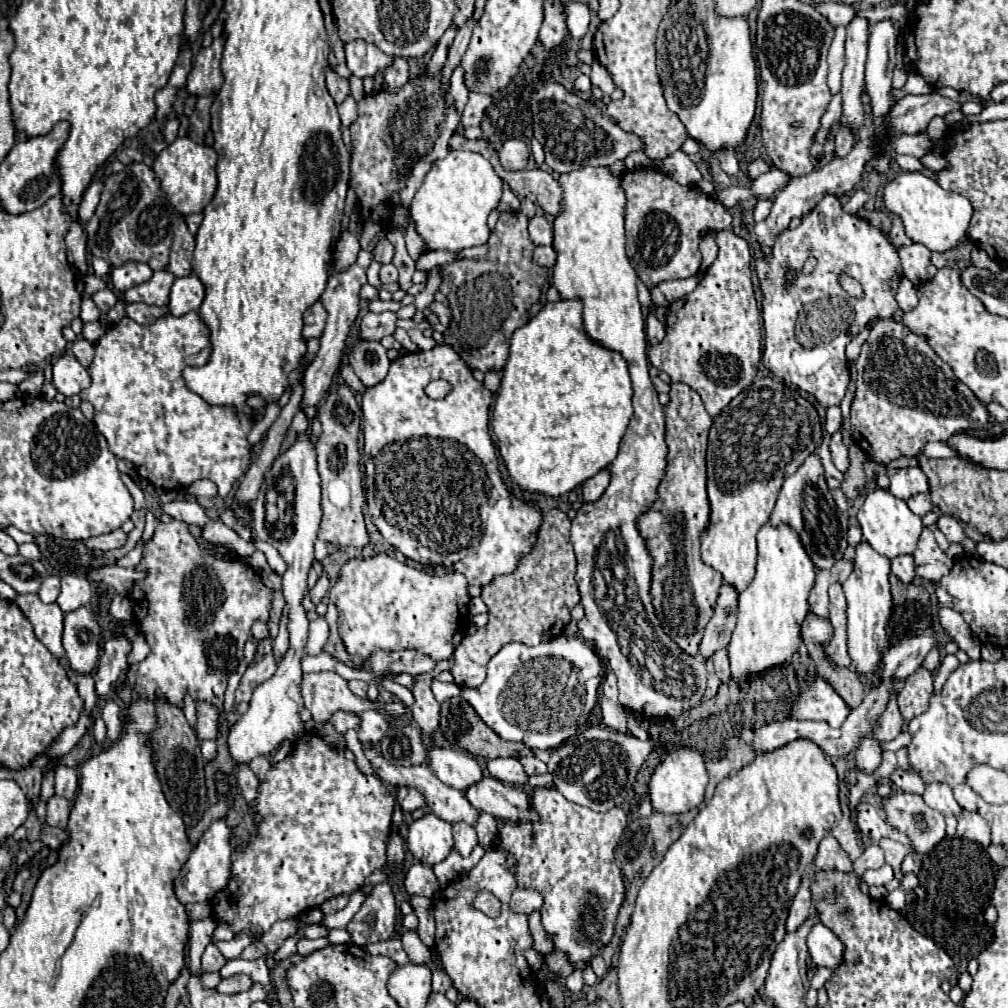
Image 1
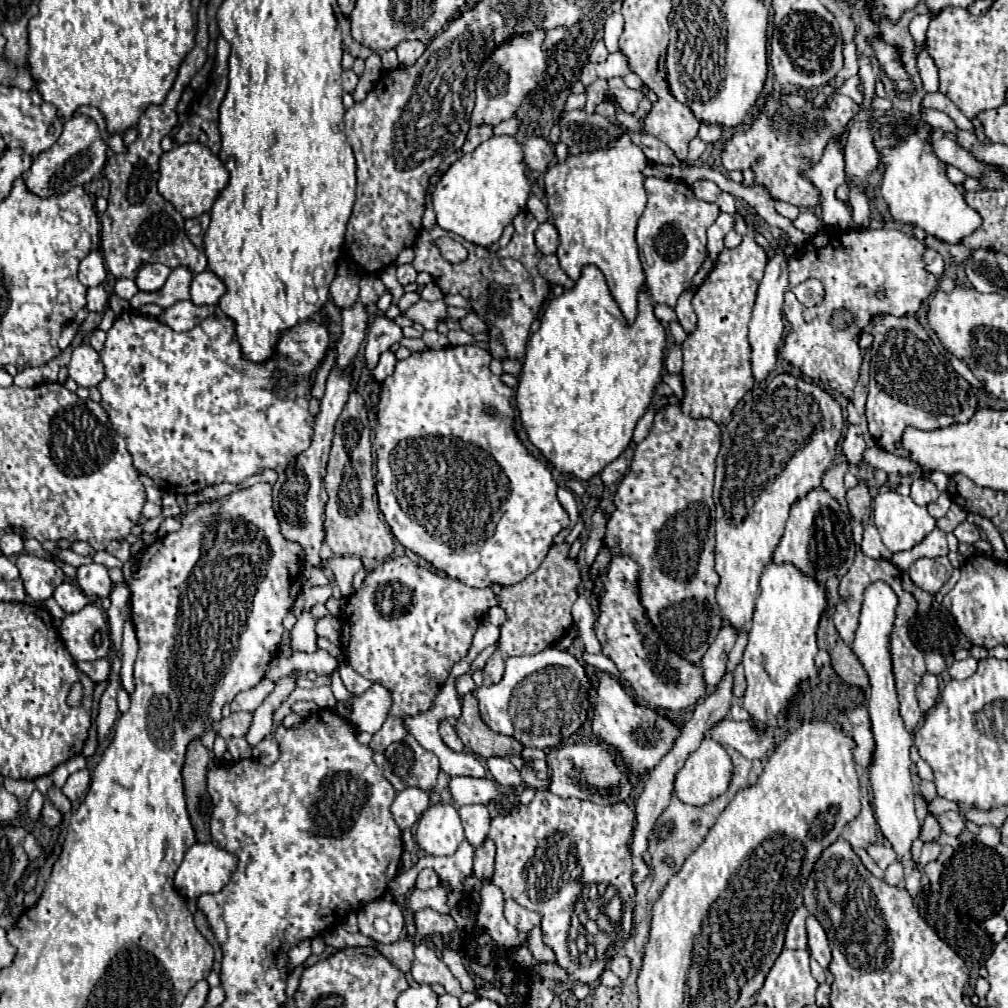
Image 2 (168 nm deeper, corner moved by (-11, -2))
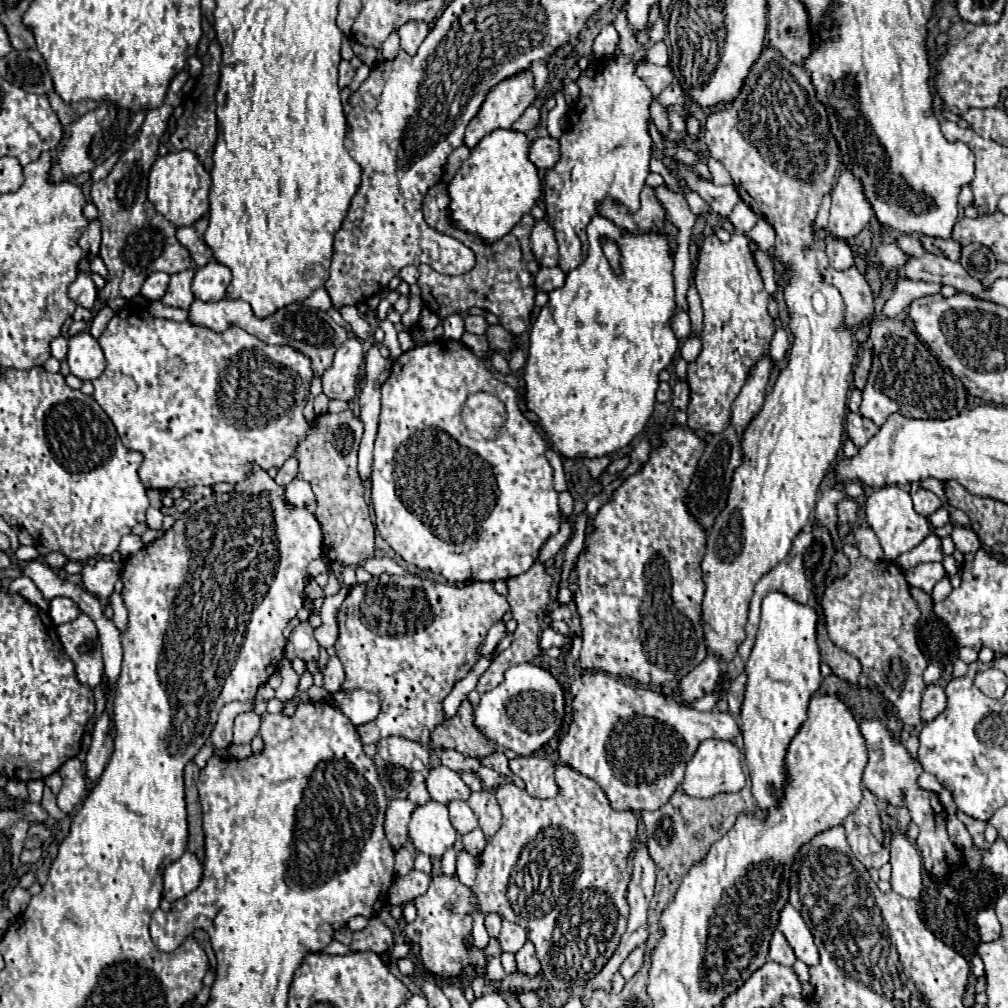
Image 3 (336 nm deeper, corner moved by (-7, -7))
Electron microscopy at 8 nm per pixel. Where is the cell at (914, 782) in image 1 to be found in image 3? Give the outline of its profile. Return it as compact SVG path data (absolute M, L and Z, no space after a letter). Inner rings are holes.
M958 810L958 818L960 818L960 820L964 822L964 826L968 828L970 836L972 836L972 842L974 842L976 846L980 846L980 848L988 848L988 846L990 846L990 844L986 844L986 840L984 840L984 826L986 826L986 822L974 820L974 818L966 816L966 814L960 812L960 810Z

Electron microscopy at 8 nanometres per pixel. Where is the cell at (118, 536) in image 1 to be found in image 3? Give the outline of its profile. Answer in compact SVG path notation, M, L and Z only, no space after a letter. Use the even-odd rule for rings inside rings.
M50 552L48 556L44 556L44 562L46 562L50 568L60 570L62 566L66 566L66 564L68 564L68 558L66 558L62 552Z

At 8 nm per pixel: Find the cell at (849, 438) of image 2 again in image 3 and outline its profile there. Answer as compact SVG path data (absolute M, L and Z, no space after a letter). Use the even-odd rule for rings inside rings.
M848 414L846 416L846 432L848 432L848 438L858 446L862 448L876 432L878 432L878 426L868 420L868 418L862 418L860 414Z

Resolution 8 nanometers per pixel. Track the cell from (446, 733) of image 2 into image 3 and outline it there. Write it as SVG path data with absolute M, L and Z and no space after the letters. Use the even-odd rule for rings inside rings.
M450 748L440 750L440 760L442 760L442 764L444 764L446 768L450 768L450 770L454 770L454 772L460 772L460 770L478 772L478 768L480 768L480 760L478 760L478 758L462 756L460 752L450 750Z

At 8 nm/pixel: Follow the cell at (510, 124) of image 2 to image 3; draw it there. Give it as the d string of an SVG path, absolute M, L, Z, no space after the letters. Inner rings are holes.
M530 106L530 108L520 116L520 120L516 120L516 124L512 126L512 130L514 130L514 132L524 132L524 134L526 134L526 132L530 132L530 130L536 126L538 118L540 118L538 108Z

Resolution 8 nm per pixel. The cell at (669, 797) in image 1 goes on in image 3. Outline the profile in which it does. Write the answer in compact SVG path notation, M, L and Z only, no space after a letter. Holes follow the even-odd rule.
M704 740L692 760L686 766L686 776L684 782L680 784L682 792L688 796L696 798L712 798L722 792L738 792L744 786L744 774L740 766L740 750L736 748L734 742L726 740Z

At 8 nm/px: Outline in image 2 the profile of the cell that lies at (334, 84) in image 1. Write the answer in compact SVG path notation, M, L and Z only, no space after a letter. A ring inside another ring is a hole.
M344 69L342 71L342 87L344 87L344 91L352 93L354 87L356 87L356 83L358 83L358 75L352 69Z

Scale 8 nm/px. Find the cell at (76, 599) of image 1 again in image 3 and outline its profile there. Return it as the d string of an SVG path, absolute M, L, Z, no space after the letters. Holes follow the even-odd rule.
M100 558L94 566L84 566L82 570L82 586L94 594L100 600L108 600L110 594L114 592L114 584L120 578L120 570L122 566L108 560L108 558Z

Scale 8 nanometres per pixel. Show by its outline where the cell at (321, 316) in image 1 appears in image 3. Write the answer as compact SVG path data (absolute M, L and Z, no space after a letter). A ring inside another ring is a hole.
M136 304L126 306L122 310L118 310L112 320L108 322L104 334L100 336L100 348L104 352L106 358L106 370L102 372L100 378L96 378L94 384L94 400L100 404L100 408L108 414L108 418L114 422L116 432L122 440L122 444L128 450L138 450L144 456L144 462L138 470L142 484L148 490L172 490L172 488L192 488L192 486L214 486L218 482L230 482L230 484L240 484L240 480L244 480L246 476L252 474L252 466L258 464L262 470L270 470L270 468L282 468L282 464L294 456L296 446L300 444L300 440L304 440L306 432L308 432L308 422L304 418L304 406L308 402L308 394L310 394L310 382L312 382L312 360L308 360L308 356L304 356L302 352L296 352L296 348L292 346L272 346L272 344L264 344L260 338L244 332L242 328L228 328L226 332L218 334L212 332L208 328L200 328L194 324L186 324L186 322L172 322L172 320L158 320L152 318L148 314L146 308L140 308ZM246 354L246 380L242 380L242 376L234 376L234 372L230 372L230 366L234 366L236 362L242 360L242 356Z

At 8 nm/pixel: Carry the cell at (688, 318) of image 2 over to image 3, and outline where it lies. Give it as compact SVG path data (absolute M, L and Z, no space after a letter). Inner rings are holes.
M686 338L684 344L682 344L682 348L680 348L680 354L682 354L682 358L686 362L692 362L700 354L700 348L702 348L700 338Z

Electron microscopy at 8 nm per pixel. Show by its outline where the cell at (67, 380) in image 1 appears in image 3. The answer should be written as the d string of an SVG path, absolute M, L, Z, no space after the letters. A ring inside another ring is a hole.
M88 332L72 336L68 340L68 366L70 372L82 382L96 380L106 366L98 340L94 340Z

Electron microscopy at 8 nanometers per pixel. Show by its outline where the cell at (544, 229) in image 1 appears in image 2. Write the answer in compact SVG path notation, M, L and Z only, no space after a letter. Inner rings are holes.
M550 221L538 225L536 245L544 255L554 255L556 253L556 249L558 249L558 231Z

